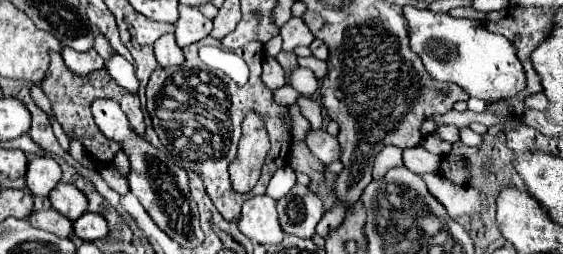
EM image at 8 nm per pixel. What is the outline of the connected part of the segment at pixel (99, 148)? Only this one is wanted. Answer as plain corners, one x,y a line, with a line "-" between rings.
50,55
50,69
46,73
46,79
42,81
42,91
46,93
46,97
50,99
52,111
56,117
56,120
62,125
63,130
68,137
78,137
82,141
82,145
86,147
86,151
100,163
112,163
114,155
116,155
116,145
112,141
108,141
106,137
100,135
94,119
92,119
92,113
90,113
90,105
92,101
97,98
114,99
120,103
122,111
126,113
132,129
138,133
141,137
145,138
146,126
144,123
143,113
141,111
140,101
138,101
138,95
130,93
128,89
120,87
106,69
100,69
100,71
92,71
90,75
86,77
76,77
72,75
62,57
60,55

